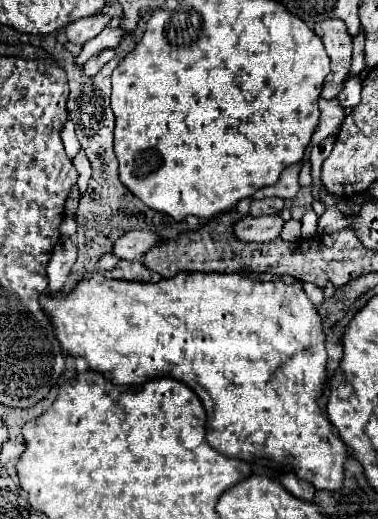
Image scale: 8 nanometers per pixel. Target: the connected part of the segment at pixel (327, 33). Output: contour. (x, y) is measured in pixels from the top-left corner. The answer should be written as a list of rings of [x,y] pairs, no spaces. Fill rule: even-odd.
[[[329,19],[315,25],[315,33],[321,37],[327,55],[331,57],[331,73],[323,85],[323,99],[333,99],[343,89],[343,81],[351,69],[351,53],[353,53],[353,39],[347,33],[345,23],[341,19]]]

